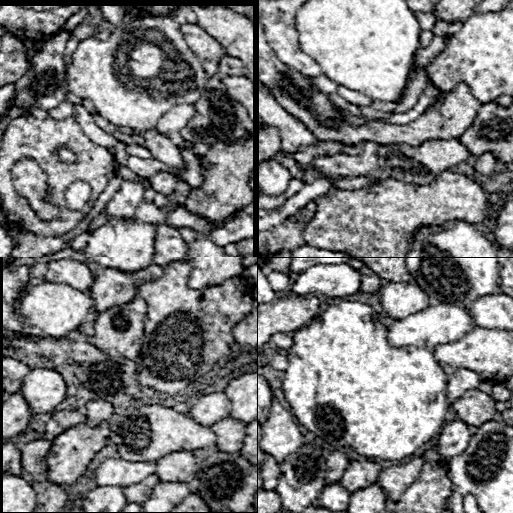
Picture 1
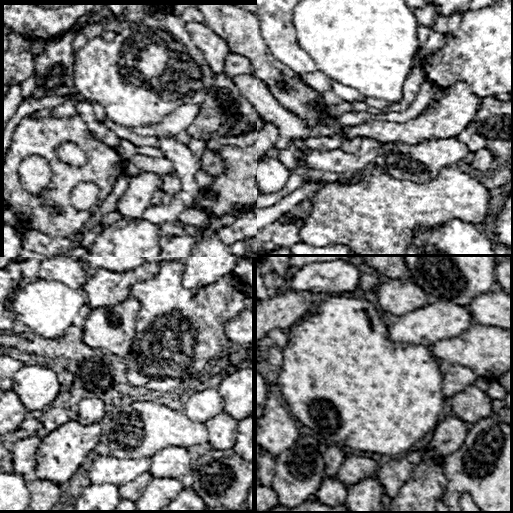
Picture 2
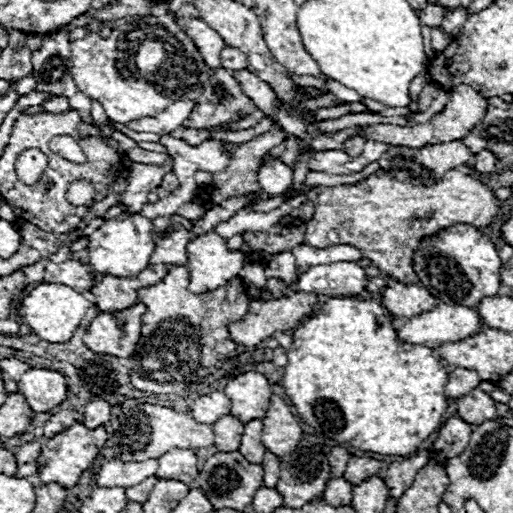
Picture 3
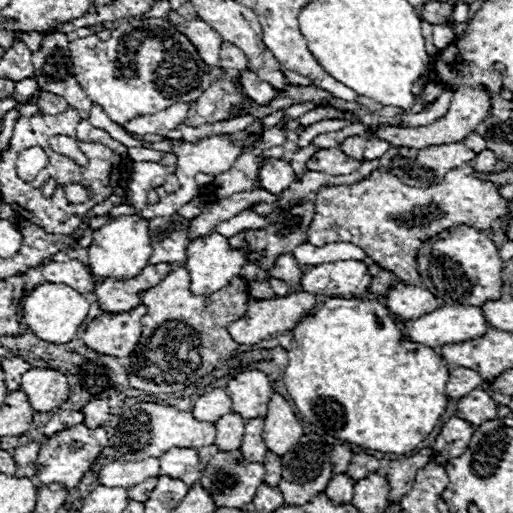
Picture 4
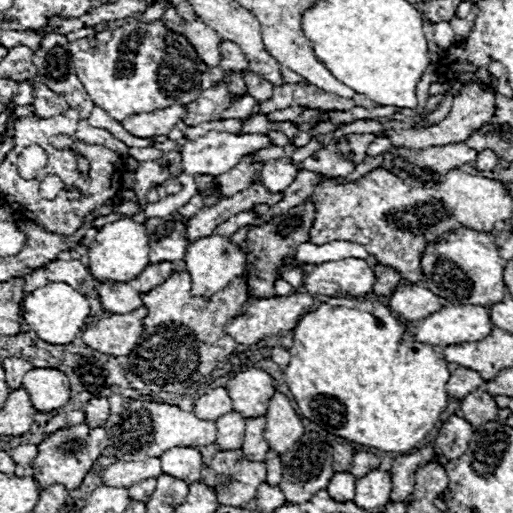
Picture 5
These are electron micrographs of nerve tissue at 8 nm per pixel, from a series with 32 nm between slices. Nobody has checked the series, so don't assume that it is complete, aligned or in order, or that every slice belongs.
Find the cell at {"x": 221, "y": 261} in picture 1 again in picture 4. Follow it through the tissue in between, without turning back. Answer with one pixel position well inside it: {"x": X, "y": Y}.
{"x": 211, "y": 262}

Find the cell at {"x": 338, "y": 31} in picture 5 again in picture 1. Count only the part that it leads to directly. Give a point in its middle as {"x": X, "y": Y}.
{"x": 364, "y": 38}

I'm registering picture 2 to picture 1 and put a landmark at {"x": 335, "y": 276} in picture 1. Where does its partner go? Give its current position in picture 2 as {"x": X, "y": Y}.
{"x": 330, "y": 273}

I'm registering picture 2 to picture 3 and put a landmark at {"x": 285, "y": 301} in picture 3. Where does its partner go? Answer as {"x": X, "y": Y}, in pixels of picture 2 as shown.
{"x": 281, "y": 299}

